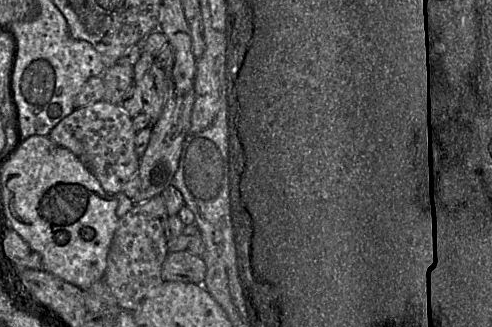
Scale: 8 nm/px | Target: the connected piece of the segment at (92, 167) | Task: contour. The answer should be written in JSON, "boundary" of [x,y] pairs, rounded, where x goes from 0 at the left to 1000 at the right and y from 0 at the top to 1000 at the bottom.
{"boundary":[[[211,306],[150,333],[100,407],[100,425],[146,465],[195,541],[209,578],[226,593],[248,587],[252,566],[278,529],[283,480],[274,462],[268,361],[242,318]]]}

